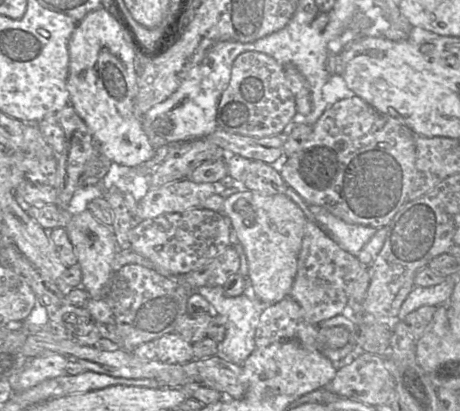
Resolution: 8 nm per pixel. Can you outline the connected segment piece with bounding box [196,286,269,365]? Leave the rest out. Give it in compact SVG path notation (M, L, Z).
M221 286L200 287L196 292L210 303L213 313L223 317L226 323L225 338L219 343L219 352L217 356L220 356L228 362L242 365L256 348L256 328L263 310L269 304L265 304L259 299L247 296L246 294L237 297L227 297L224 295Z

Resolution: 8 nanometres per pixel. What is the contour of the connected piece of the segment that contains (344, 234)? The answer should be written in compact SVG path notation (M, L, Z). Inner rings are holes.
M309 205L309 210L314 215L316 223L331 239L354 256L358 255L377 230L370 226L346 223L318 205Z

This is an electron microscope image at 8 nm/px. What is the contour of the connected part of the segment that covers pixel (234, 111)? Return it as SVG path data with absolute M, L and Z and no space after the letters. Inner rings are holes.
M246 51L235 58L230 81L217 105L217 129L257 138L270 137L286 132L296 113L295 97L282 64L255 51Z

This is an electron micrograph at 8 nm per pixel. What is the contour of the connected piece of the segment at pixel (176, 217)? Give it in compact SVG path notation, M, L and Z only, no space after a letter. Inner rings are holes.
M197 207L181 213L163 214L135 221L129 231L131 250L154 264L163 276L175 278L201 269L227 247L231 247L231 223L221 212Z

